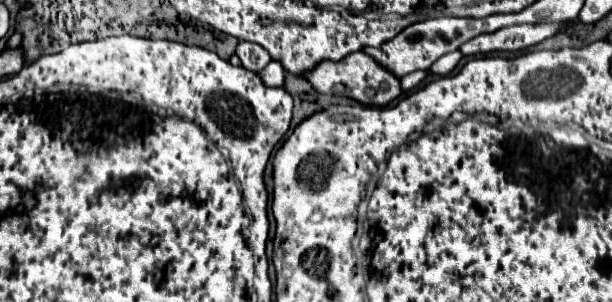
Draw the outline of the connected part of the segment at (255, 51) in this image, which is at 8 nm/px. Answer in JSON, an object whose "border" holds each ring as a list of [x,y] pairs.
{"border":[[[240,41],[237,45],[237,56],[245,68],[259,72],[271,61],[269,53],[258,44]]]}

